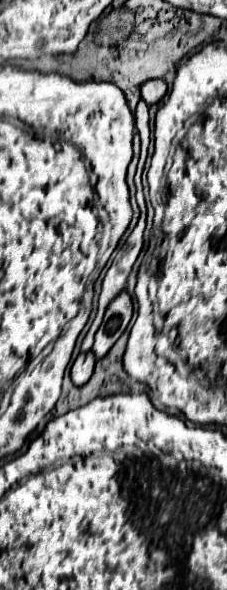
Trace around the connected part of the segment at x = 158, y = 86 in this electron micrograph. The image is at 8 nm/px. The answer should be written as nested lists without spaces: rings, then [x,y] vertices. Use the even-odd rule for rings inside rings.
[[[153,78],[153,80],[147,80],[143,86],[141,86],[141,98],[147,102],[147,104],[155,104],[159,102],[167,92],[167,84],[165,80],[161,78]]]

